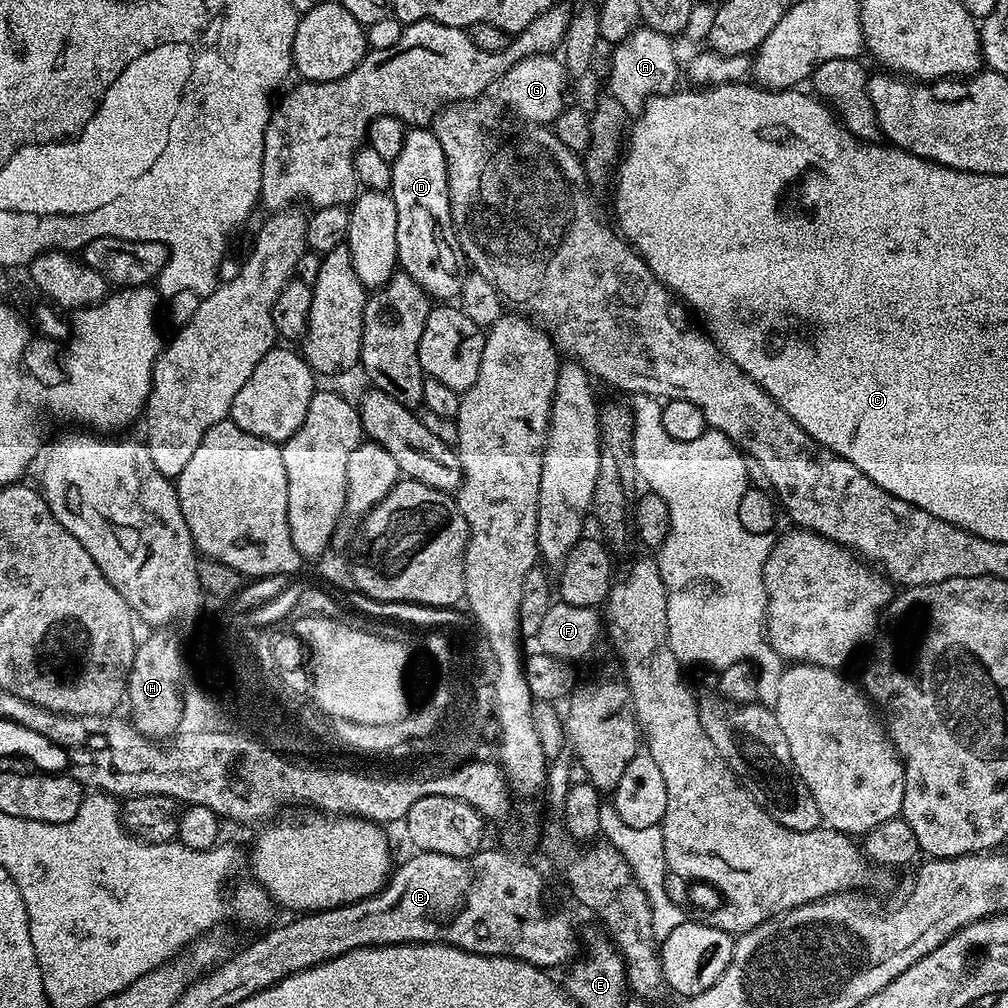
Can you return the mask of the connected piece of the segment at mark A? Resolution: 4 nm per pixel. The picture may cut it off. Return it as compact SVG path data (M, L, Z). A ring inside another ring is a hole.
M636 29L624 43L611 49L612 69L608 72L607 91L627 110L643 109L654 96L663 96L675 89L676 84L676 52L672 49L673 41L669 37L658 34L658 30Z

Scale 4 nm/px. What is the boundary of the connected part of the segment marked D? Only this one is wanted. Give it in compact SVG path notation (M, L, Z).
M412 126L404 133L404 145L392 165L390 195L398 210L398 254L403 275L414 278L433 301L448 302L459 297L461 257L451 239L444 237L440 223L449 219L446 155L435 133L424 126Z

